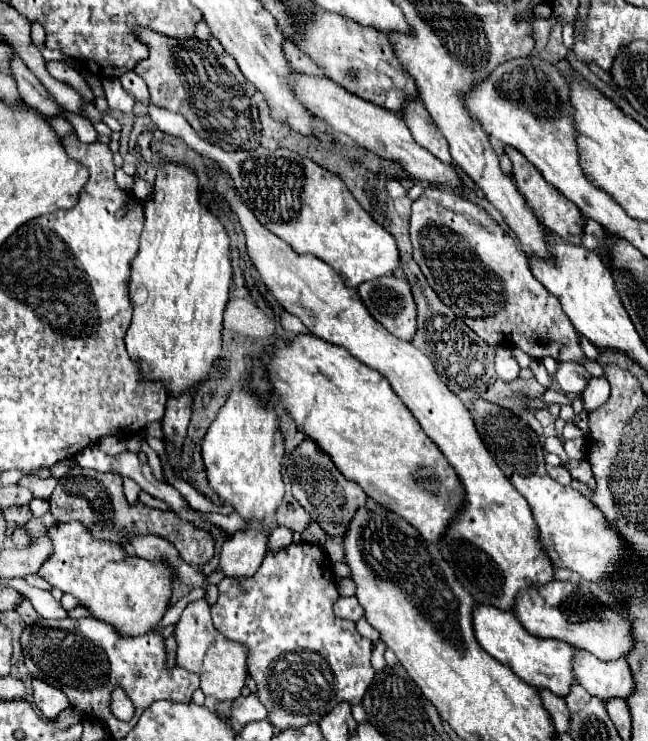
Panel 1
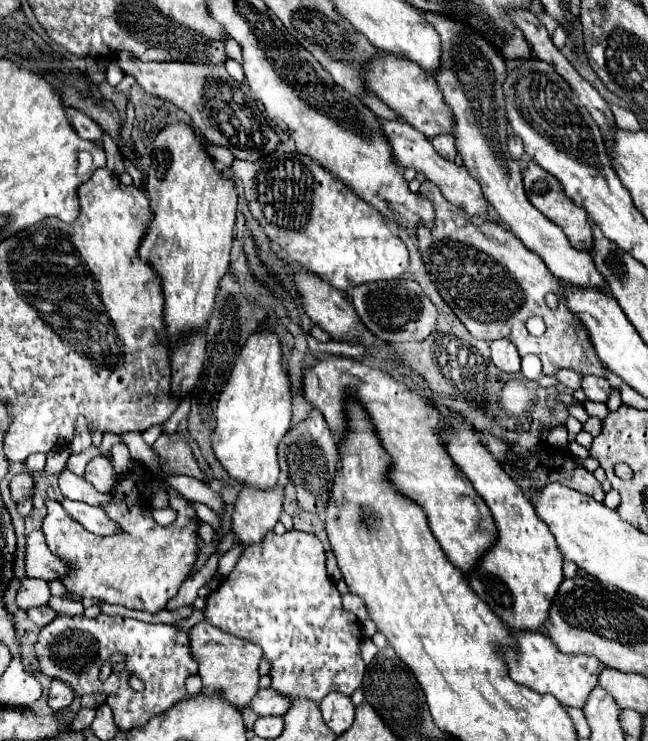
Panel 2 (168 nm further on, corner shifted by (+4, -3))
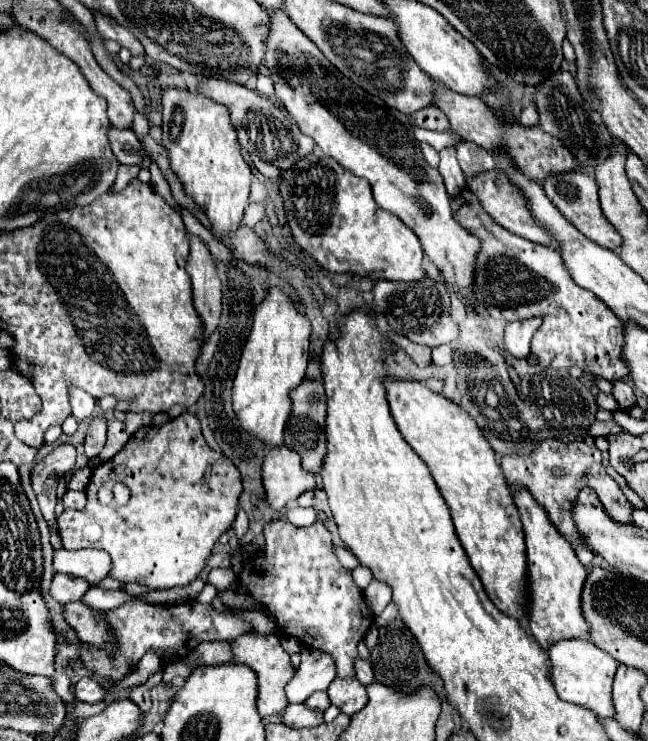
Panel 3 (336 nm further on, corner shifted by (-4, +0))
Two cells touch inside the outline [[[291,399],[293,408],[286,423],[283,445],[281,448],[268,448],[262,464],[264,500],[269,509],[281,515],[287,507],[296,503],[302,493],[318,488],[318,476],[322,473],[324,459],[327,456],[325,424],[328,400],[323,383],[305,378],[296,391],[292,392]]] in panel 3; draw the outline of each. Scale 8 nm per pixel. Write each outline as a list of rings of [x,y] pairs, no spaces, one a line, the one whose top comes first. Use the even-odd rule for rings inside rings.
[[[305,378],[296,391],[292,392],[291,399],[293,408],[286,423],[283,445],[300,455],[301,468],[304,471],[319,476],[322,473],[325,456],[327,456],[325,424],[328,400],[323,383]]]
[[[282,445],[267,449],[262,464],[265,502],[272,511],[284,514],[302,493],[318,488],[320,477],[301,468],[300,455]]]

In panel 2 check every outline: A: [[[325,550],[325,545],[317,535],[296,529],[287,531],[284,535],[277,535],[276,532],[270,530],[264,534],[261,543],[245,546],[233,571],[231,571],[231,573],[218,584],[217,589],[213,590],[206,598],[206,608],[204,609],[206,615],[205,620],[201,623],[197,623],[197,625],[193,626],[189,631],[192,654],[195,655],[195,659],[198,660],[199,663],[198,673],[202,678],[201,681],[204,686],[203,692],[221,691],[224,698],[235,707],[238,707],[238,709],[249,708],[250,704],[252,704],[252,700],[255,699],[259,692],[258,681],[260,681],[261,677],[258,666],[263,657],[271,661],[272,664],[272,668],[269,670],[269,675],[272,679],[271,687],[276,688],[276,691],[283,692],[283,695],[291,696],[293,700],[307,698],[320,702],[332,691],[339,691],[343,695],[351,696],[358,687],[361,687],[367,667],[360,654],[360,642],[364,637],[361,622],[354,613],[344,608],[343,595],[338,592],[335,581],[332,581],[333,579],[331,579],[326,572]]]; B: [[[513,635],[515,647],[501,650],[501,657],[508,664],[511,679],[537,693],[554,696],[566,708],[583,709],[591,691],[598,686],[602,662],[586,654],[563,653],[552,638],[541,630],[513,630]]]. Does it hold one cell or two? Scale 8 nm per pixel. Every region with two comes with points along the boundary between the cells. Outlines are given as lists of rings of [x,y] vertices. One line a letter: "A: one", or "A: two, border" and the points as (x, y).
A: two, border (204, 620), (256, 642), (264, 656)
B: one

